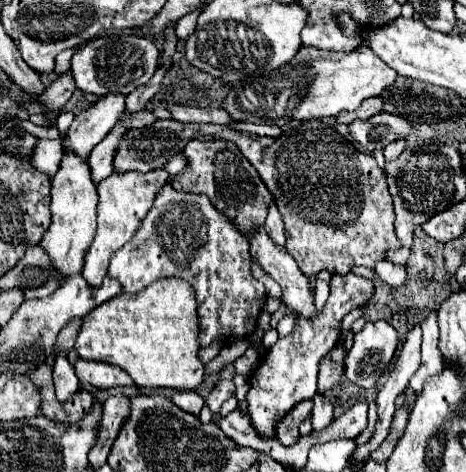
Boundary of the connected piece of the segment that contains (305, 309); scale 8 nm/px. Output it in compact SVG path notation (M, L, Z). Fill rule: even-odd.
M259 228L257 234L247 240L251 244L251 256L281 284L283 302L287 308L291 308L297 316L319 316L313 286L309 278L299 270L295 260L287 254L287 250L275 246L263 228Z

